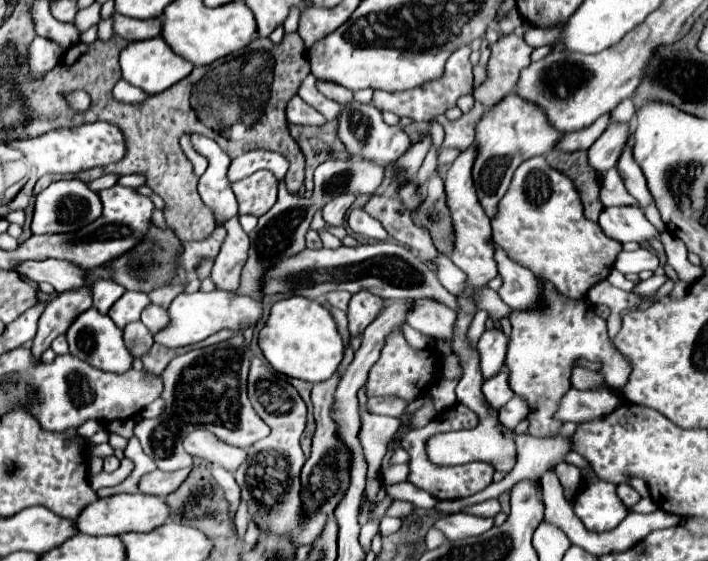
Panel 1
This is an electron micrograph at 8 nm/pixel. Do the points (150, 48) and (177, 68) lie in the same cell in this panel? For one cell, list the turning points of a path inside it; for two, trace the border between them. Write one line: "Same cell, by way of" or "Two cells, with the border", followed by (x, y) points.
Same cell, by way of (158, 48), (162, 69)

